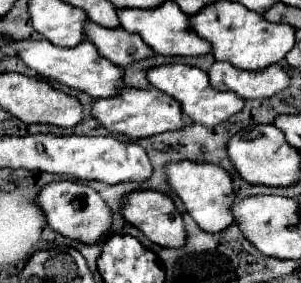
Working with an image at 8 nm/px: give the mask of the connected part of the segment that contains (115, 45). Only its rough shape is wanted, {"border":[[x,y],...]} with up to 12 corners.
{"border":[[87,21],[87,41],[117,67],[153,55],[121,27]]}

